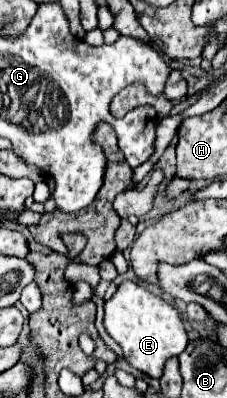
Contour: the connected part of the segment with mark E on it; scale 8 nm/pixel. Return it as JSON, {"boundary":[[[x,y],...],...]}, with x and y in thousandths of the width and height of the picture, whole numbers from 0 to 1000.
{"boundary":[[[546,704],[502,744],[458,759],[458,824],[485,849],[537,869],[546,905],[678,950],[714,945],[722,910],[749,894],[784,894],[828,869],[828,844],[784,779],[581,704]]]}

